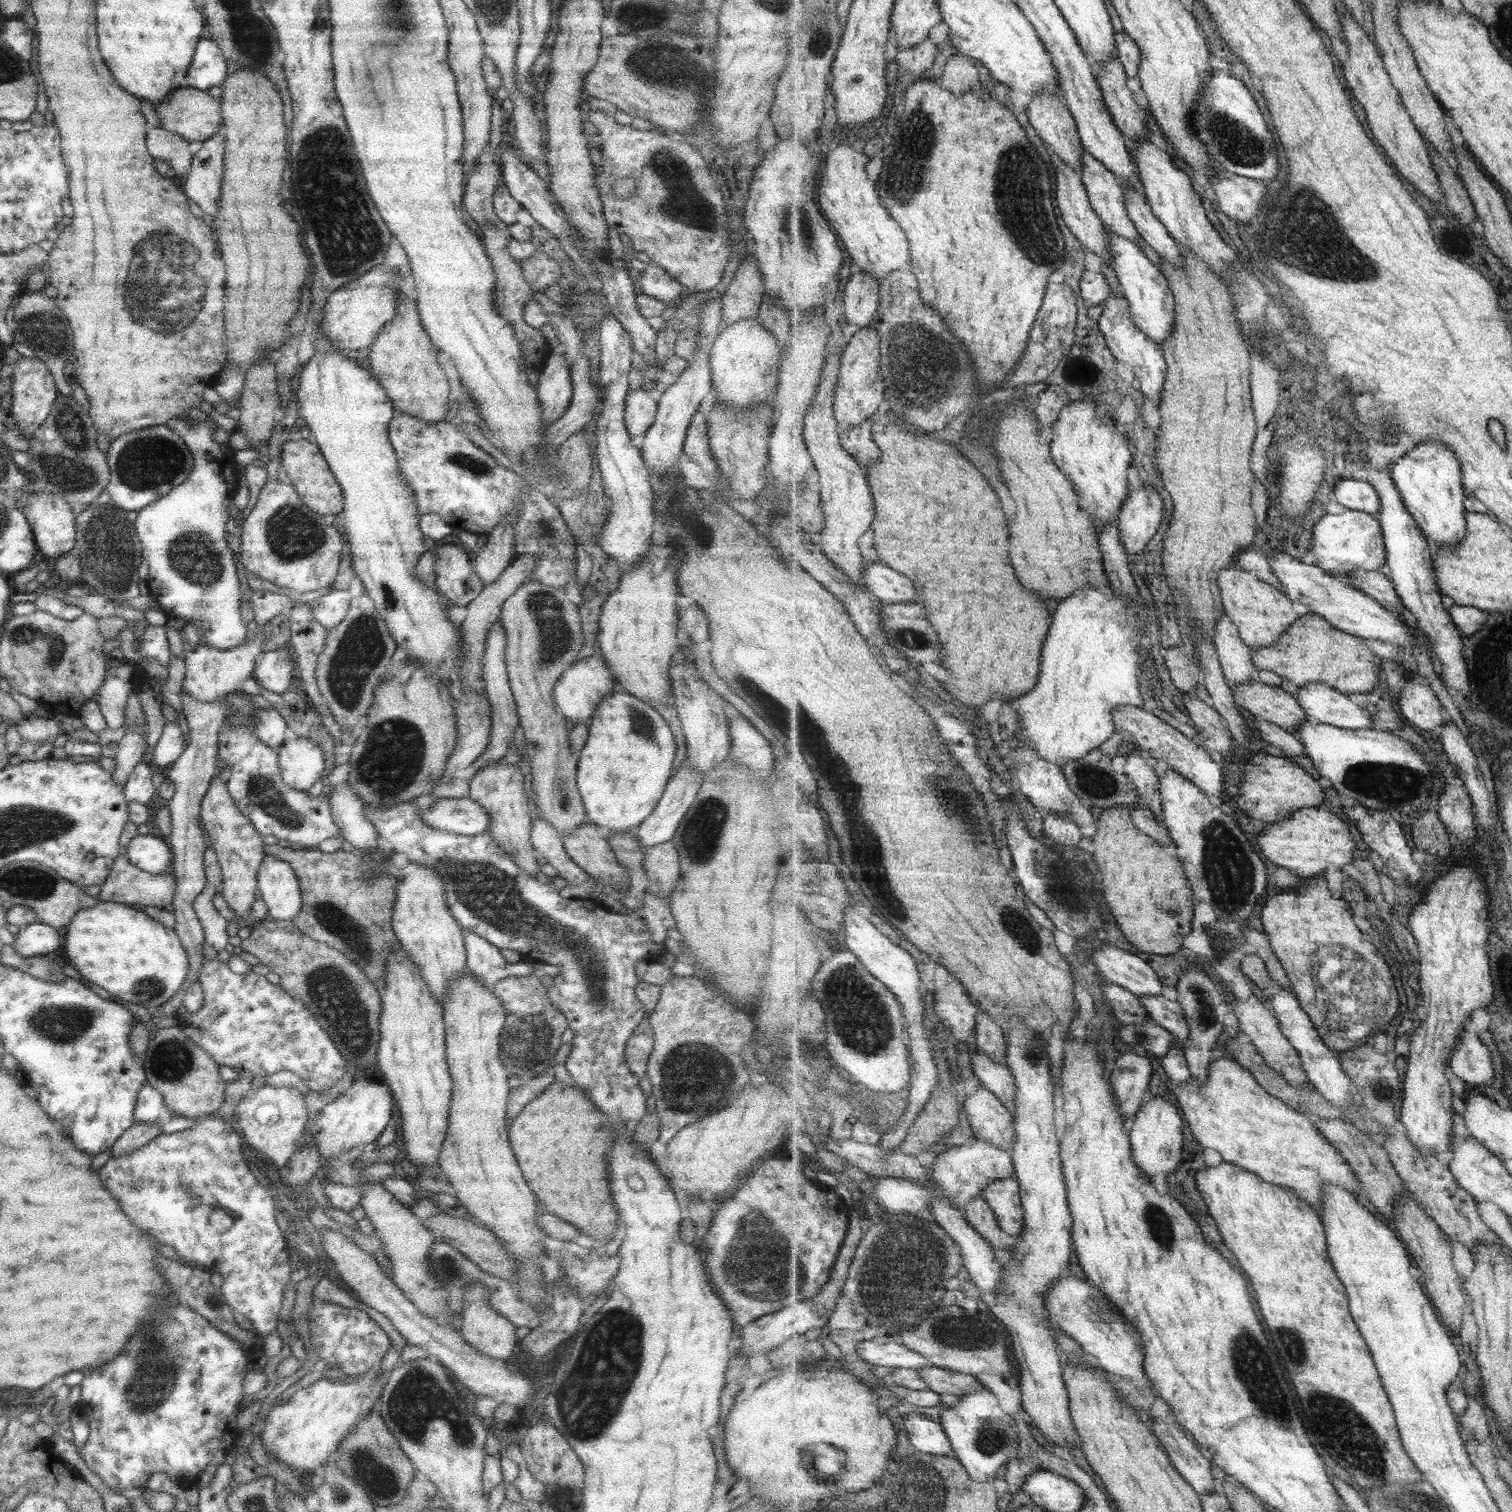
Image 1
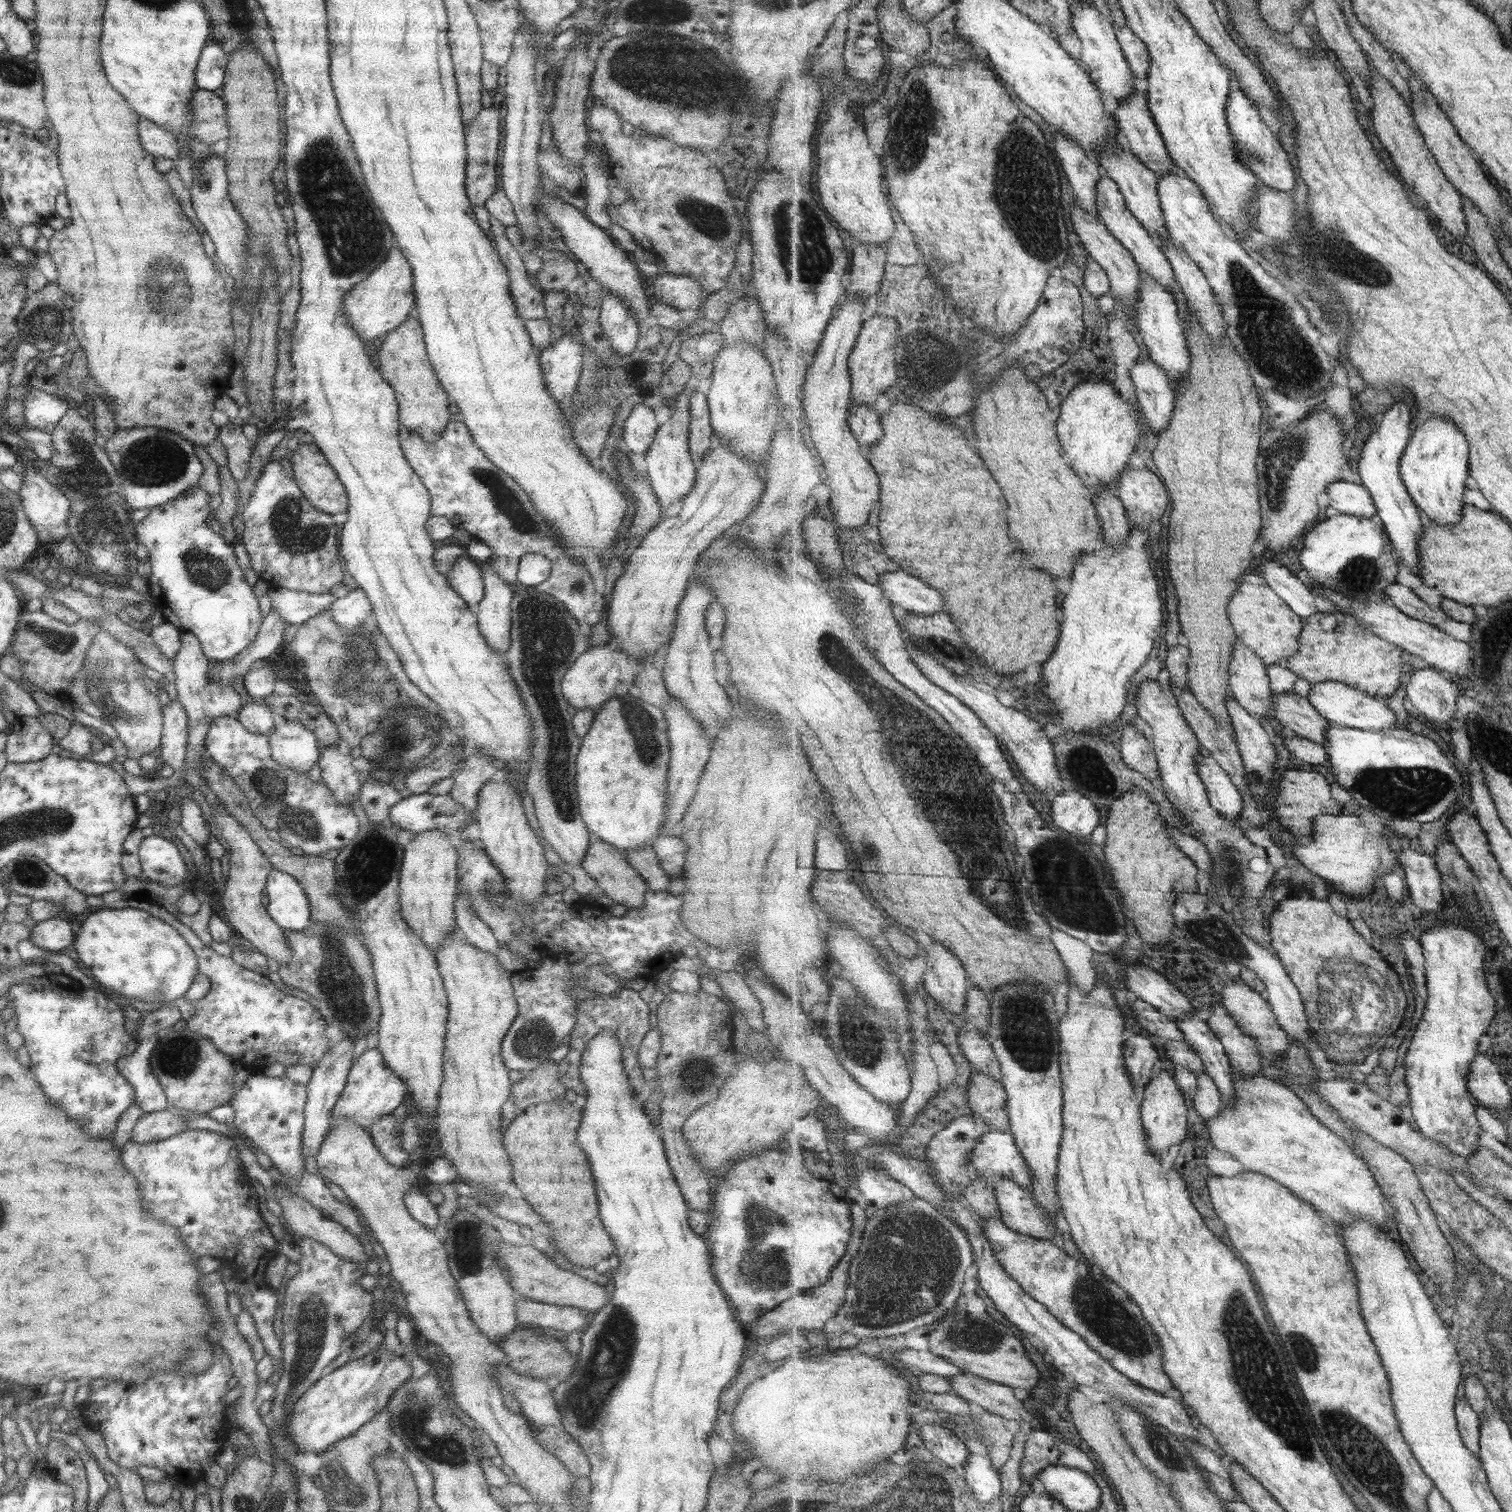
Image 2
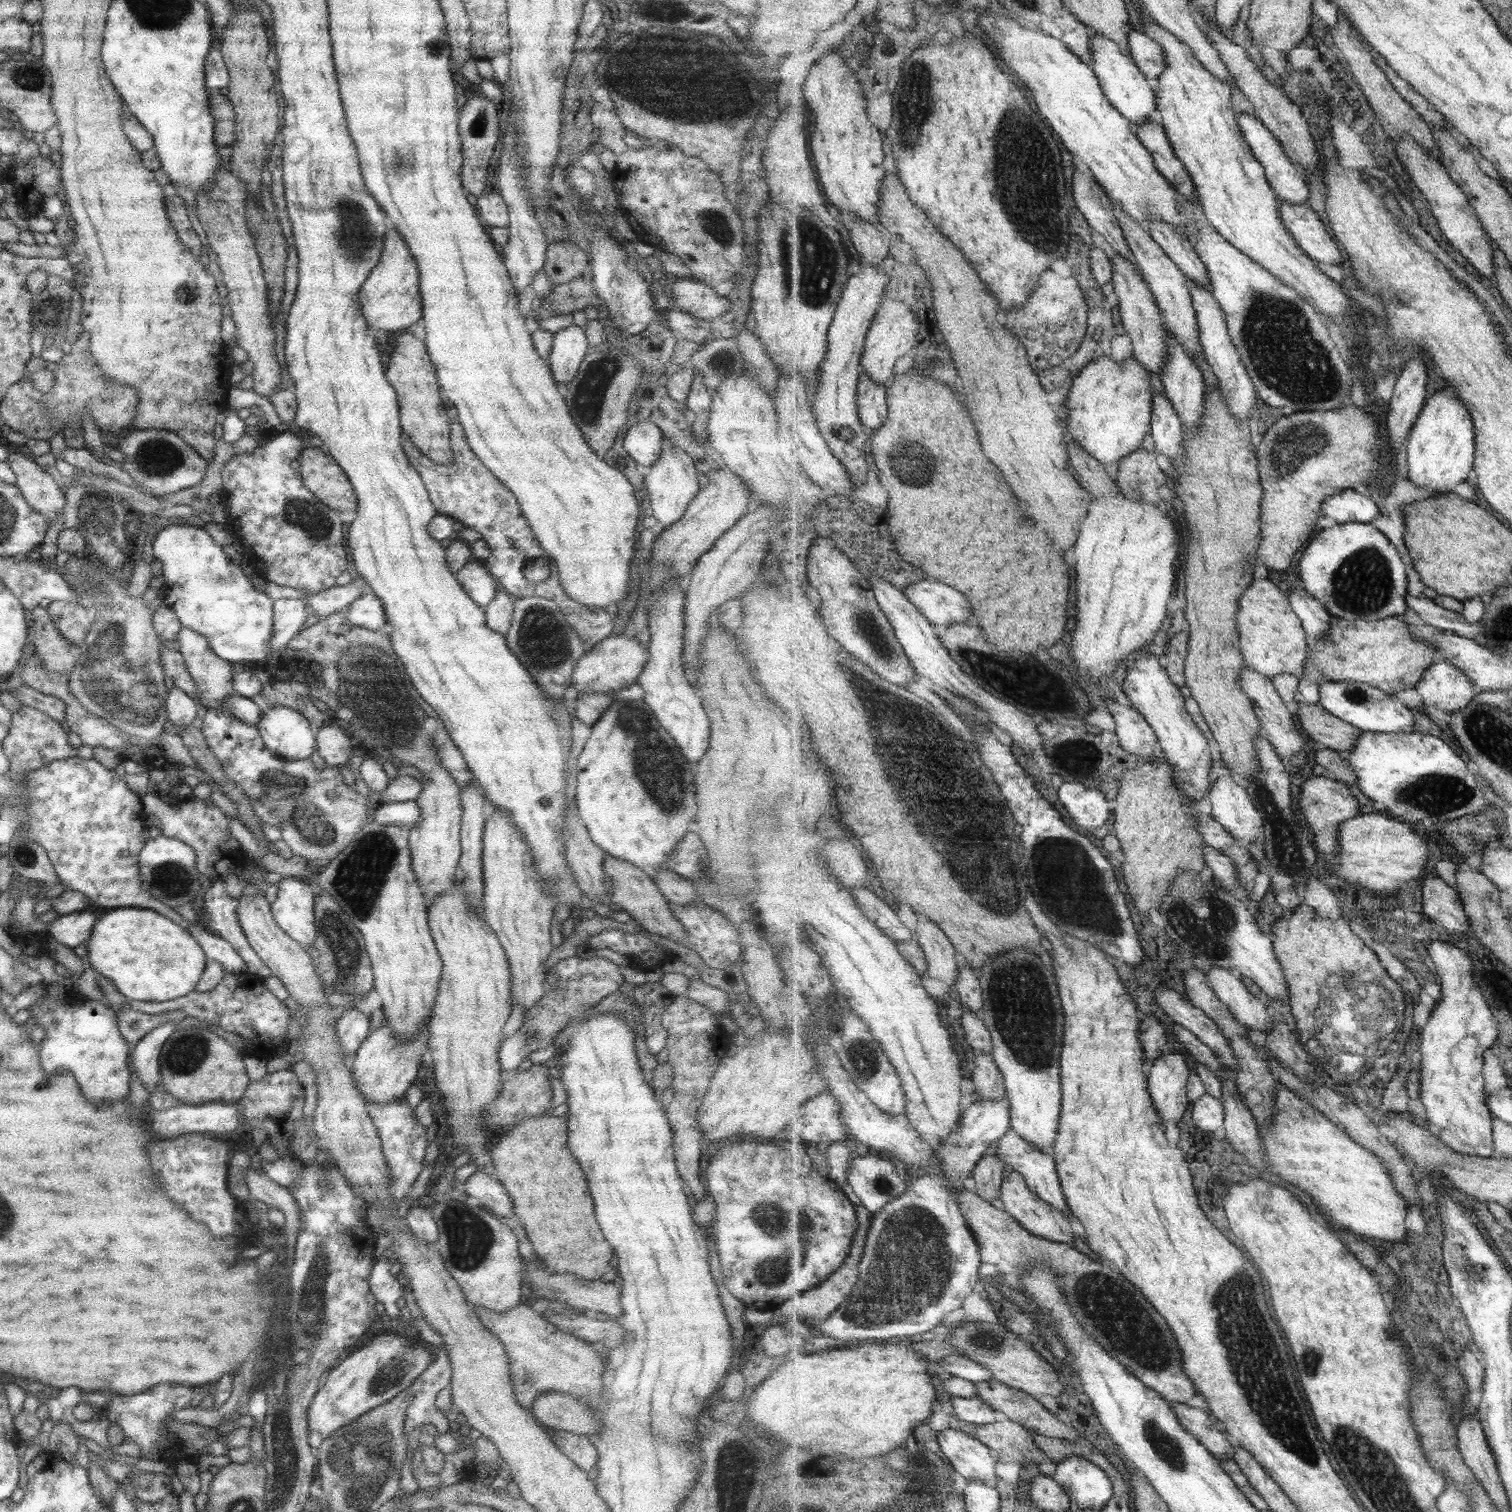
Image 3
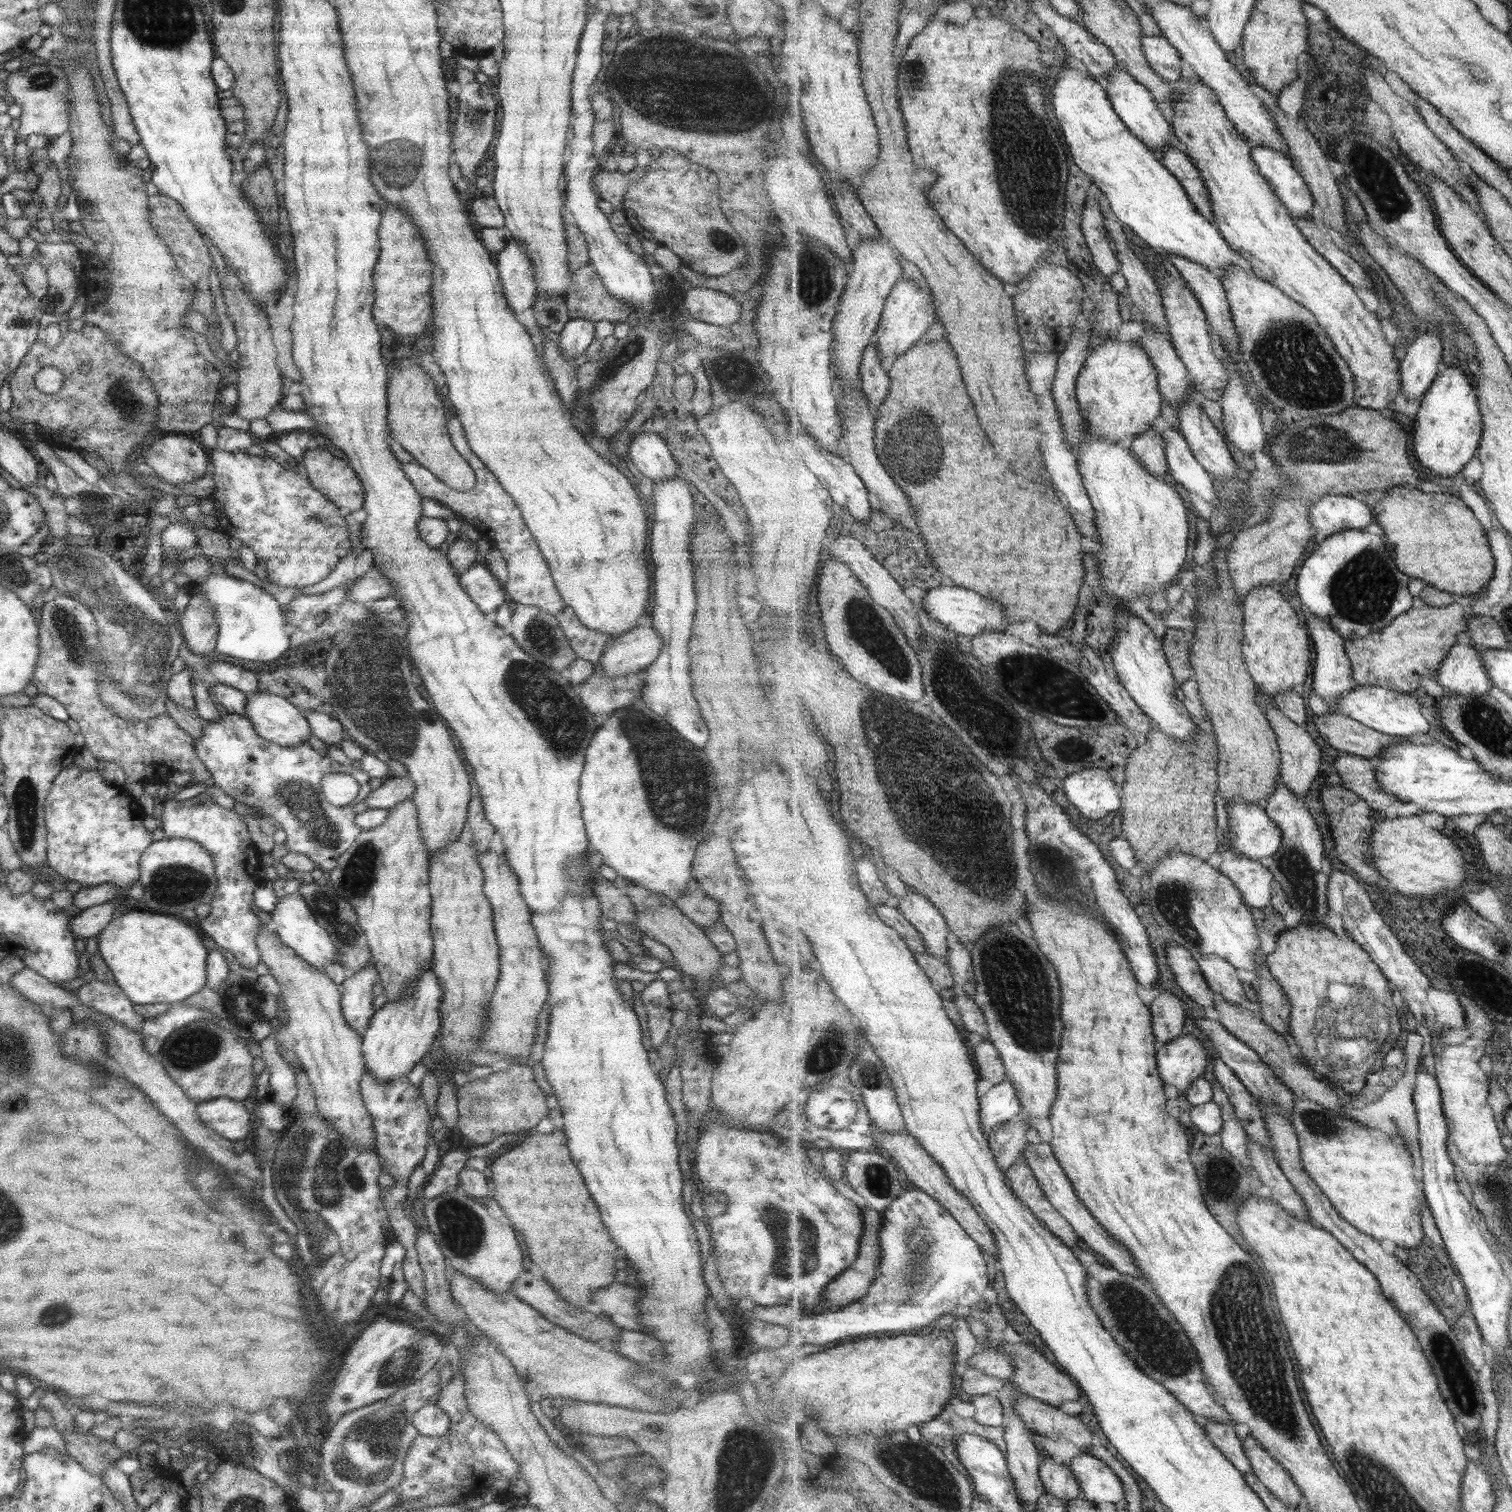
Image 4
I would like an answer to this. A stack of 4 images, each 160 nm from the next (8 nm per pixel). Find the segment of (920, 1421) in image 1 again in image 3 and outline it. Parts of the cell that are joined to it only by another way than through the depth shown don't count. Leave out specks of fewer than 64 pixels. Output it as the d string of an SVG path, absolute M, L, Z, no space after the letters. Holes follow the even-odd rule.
M948 1428L936 1438L943 1455L953 1469L967 1480L982 1480L992 1487L997 1486L995 1454L987 1444L960 1430Z

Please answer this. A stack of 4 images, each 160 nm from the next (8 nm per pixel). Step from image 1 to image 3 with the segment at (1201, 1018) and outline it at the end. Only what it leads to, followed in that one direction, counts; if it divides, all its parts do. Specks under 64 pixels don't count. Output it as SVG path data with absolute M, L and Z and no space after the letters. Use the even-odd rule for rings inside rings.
M1205 1093L1199 1100L1191 1102L1193 1127L1204 1132L1221 1130L1224 1127L1225 1109L1221 1099Z

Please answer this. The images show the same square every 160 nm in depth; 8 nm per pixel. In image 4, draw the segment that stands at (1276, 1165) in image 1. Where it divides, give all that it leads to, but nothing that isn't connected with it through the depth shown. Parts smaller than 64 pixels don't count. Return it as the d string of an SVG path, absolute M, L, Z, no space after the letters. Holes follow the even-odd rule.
M1295 1097L1292 1123L1300 1140L1300 1155L1304 1169L1333 1203L1337 1212L1361 1232L1377 1240L1392 1240L1407 1255L1425 1238L1421 1224L1421 1204L1425 1201L1424 1189L1415 1182L1415 1162L1404 1145L1395 1145L1387 1134L1365 1124L1353 1121L1348 1115L1339 1115L1310 1099Z

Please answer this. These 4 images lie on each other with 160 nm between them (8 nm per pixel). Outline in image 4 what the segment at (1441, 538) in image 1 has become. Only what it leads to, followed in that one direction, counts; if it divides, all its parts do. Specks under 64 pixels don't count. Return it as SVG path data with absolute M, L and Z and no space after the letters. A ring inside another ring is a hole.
M1461 364L1443 367L1423 396L1414 419L1412 452L1422 470L1433 476L1461 476L1482 442L1483 416L1474 393L1474 379Z

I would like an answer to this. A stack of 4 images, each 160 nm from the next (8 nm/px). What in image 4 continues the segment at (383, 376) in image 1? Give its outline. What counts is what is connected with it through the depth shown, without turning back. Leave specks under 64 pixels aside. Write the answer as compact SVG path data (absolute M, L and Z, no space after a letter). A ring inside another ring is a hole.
M405 357L386 382L388 413L385 424L389 430L389 439L399 444L419 466L431 471L447 488L455 492L465 492L471 490L475 484L474 472L452 446L439 394L433 385L433 379L418 365L416 357Z

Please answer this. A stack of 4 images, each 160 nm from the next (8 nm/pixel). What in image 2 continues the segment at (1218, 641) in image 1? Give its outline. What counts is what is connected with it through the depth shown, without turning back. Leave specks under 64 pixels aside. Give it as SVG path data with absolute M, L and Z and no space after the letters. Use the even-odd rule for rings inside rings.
M1237 639L1230 660L1230 692L1235 700L1257 718L1272 718L1270 712L1275 704L1275 692L1271 688L1268 666L1264 660L1241 639Z

